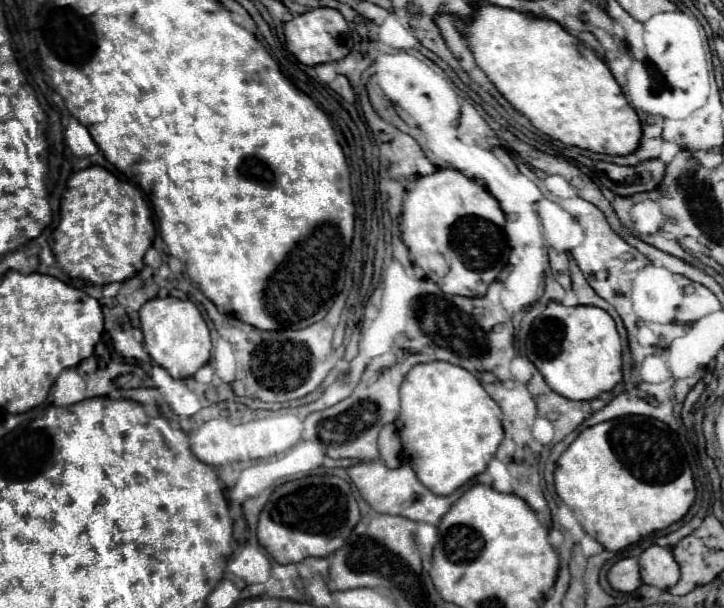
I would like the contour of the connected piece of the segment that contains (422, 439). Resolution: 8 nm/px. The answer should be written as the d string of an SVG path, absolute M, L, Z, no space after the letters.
M446 361L416 365L410 369L400 385L400 401L402 409L396 421L398 435L402 441L402 449L408 455L410 465L424 487L428 487L434 495L450 495L472 477L486 471L488 461L494 457L500 441L504 439L500 421L502 411L470 371Z

